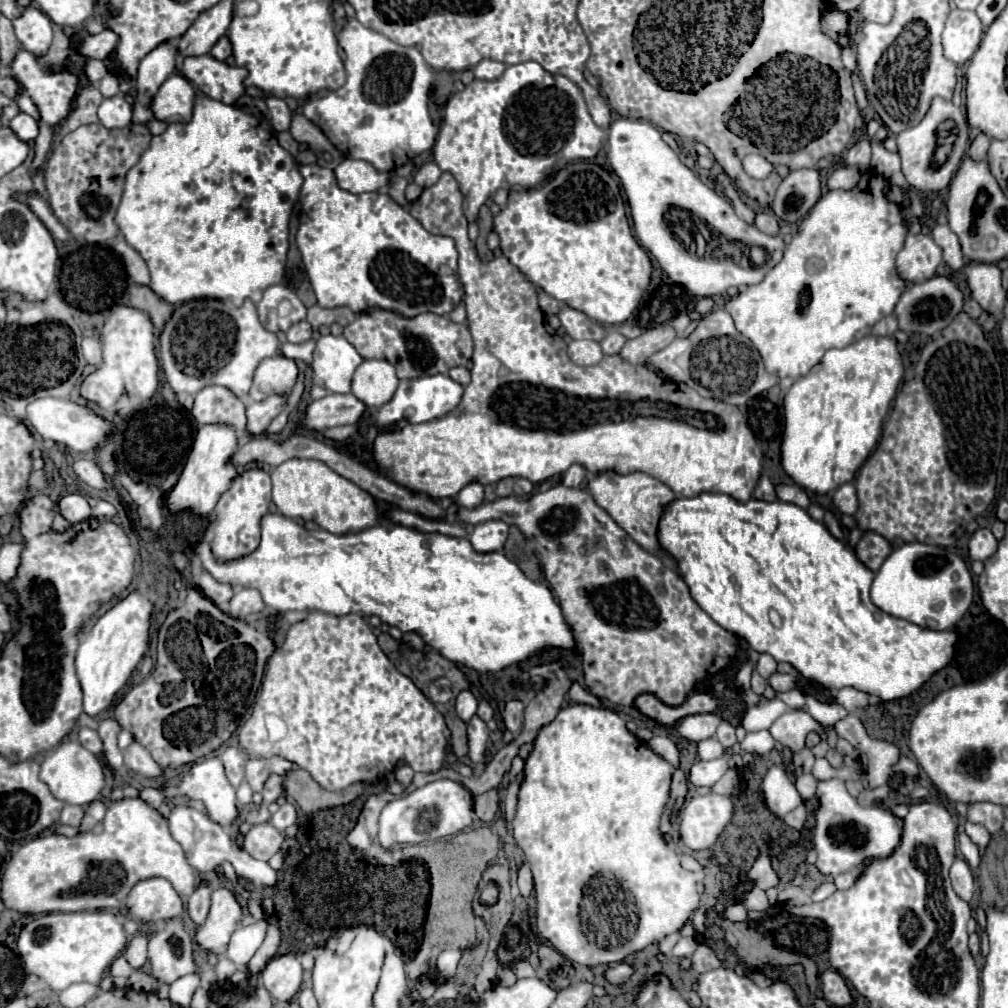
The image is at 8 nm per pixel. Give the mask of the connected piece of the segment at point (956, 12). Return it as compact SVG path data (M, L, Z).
M954 8L942 32L942 46L944 46L946 58L962 66L978 50L982 34L984 34L984 28L976 12Z

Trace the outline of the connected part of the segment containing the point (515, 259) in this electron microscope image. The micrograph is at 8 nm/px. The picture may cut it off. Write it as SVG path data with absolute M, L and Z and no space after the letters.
M578 160L566 168L562 168L550 182L546 182L546 186L542 188L532 188L532 190L522 190L522 192L516 192L512 190L510 192L510 200L508 200L508 206L502 208L502 212L494 218L494 230L500 234L500 246L502 246L502 252L504 256L520 268L520 272L526 274L526 278L540 286L548 296L576 308L576 310L582 310L588 318L592 320L598 320L602 324L622 324L624 320L628 320L632 316L632 312L636 310L636 306L640 304L648 284L650 284L650 276L652 276L652 260L650 256L646 254L644 248L640 248L640 244L636 242L630 226L628 226L628 220L626 220L626 212L624 212L624 202L622 202L622 196L620 196L620 186L618 186L618 180L608 172L604 170L602 166L590 162L590 160Z

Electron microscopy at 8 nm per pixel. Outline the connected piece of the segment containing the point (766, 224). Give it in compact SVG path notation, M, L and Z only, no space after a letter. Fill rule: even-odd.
M758 212L754 216L754 226L766 234L778 234L778 220L768 212Z

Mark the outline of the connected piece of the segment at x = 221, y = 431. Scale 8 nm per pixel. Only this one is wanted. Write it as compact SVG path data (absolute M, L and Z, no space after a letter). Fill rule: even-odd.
M226 424L200 426L196 440L194 440L194 446L192 446L192 452L188 456L188 462L184 466L184 472L166 500L168 508L172 512L194 510L200 516L208 516L216 508L222 492L226 492L230 488L234 476L238 474L238 468L232 462L236 448L238 448L238 436L236 436L234 428L230 428Z

